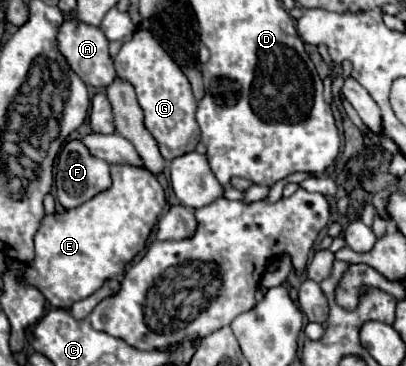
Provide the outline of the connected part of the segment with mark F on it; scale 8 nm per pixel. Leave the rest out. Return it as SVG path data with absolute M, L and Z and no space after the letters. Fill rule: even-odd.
M67 141L59 155L57 155L57 167L55 167L55 185L57 185L57 199L65 209L75 209L95 197L97 193L111 187L111 175L109 175L109 163L103 159L97 159L89 153L89 149L79 141Z

